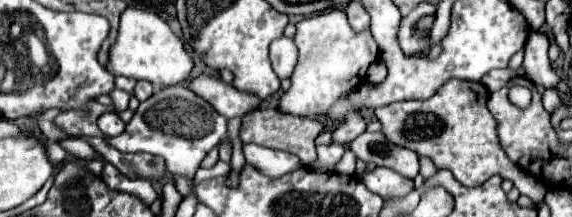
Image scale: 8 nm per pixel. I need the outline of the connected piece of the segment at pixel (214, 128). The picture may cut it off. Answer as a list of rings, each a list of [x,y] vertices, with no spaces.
[[[177,84],[173,88],[161,88],[151,98],[141,102],[133,120],[127,124],[127,130],[117,138],[109,138],[107,142],[121,152],[149,152],[163,156],[173,176],[193,180],[201,160],[225,138],[225,134],[227,120],[185,84]]]

